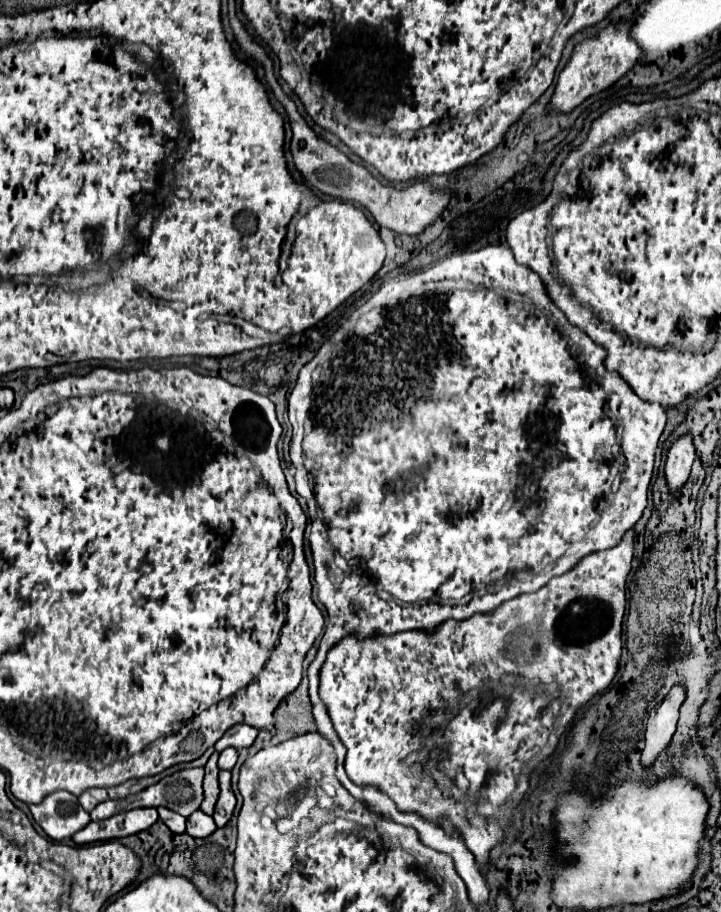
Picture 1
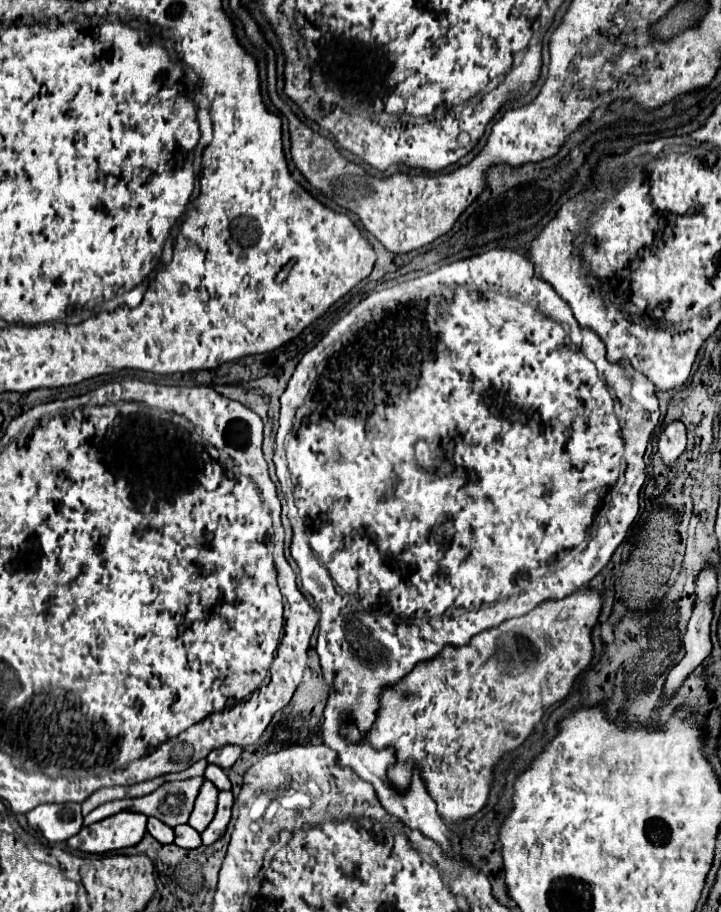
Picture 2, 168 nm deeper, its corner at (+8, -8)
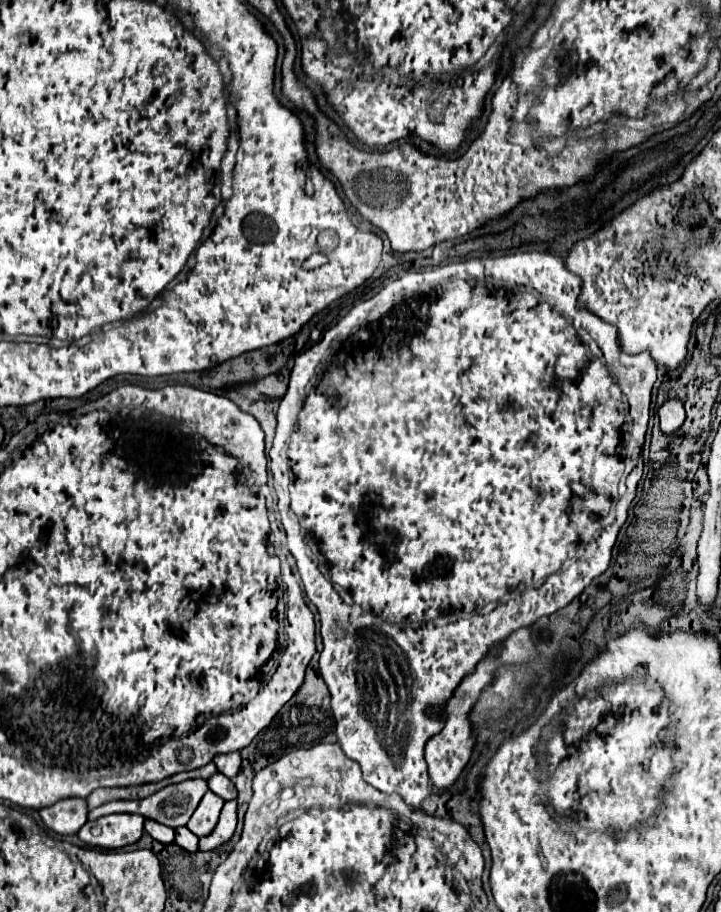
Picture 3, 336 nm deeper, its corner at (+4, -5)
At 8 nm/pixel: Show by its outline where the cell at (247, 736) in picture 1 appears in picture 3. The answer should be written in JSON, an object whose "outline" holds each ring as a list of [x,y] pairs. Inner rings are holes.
{"outline":[[[228,753],[228,755],[216,755],[214,765],[220,773],[224,773],[228,779],[234,779],[240,769],[240,753]]]}

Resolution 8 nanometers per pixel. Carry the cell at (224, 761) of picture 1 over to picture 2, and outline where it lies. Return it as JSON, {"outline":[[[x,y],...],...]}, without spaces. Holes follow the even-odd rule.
{"outline":[[[208,764],[204,778],[208,778],[218,790],[230,790],[230,780],[228,780],[226,772],[214,764]]]}

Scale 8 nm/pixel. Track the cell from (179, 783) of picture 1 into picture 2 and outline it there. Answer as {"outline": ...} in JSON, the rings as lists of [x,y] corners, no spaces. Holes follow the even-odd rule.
{"outline":[[[194,776],[194,778],[188,778],[188,780],[162,784],[158,790],[154,790],[152,794],[148,794],[144,798],[122,798],[122,800],[106,802],[106,804],[98,806],[96,810],[92,810],[88,816],[84,816],[84,826],[90,826],[92,822],[104,820],[104,818],[108,818],[112,814],[118,814],[122,810],[130,810],[130,812],[140,812],[140,814],[146,814],[146,816],[154,816],[154,818],[162,820],[164,824],[168,824],[170,828],[176,828],[178,824],[186,824],[188,822],[188,816],[190,816],[190,812],[194,808],[194,800],[198,796],[200,786],[202,786],[202,778]]]}

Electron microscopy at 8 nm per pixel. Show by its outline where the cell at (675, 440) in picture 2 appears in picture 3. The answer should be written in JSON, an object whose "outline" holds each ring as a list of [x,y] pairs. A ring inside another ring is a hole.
{"outline":[[[668,399],[660,409],[658,409],[658,417],[660,417],[660,429],[664,433],[674,433],[680,429],[680,425],[686,419],[684,413],[684,405],[680,399]]]}

